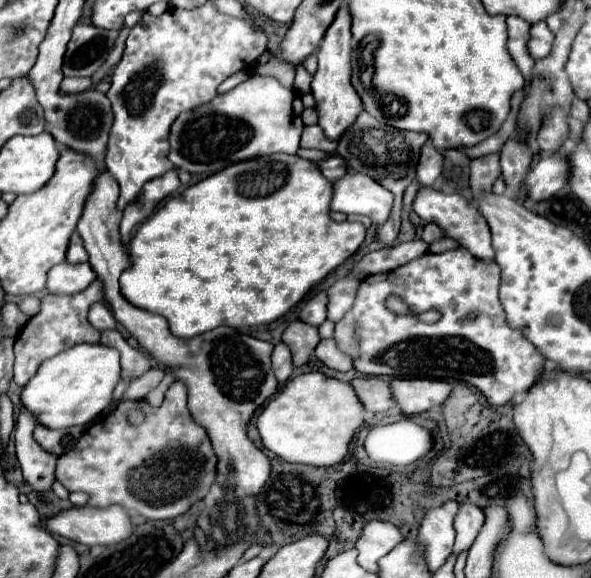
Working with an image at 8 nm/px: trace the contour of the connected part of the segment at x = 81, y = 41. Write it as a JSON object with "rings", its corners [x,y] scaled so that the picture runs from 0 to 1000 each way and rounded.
{"rings":[[[129,43],[108,99],[112,133],[152,133],[176,112],[200,54],[169,50],[159,43]]]}

